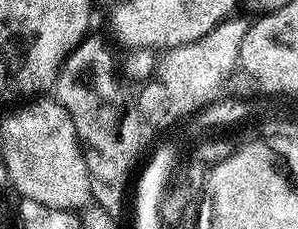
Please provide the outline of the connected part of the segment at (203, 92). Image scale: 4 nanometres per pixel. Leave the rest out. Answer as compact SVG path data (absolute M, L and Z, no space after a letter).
M234 19L223 20L196 42L188 42L179 48L168 48L161 53L157 61L156 80L166 88L173 103L182 103L184 107L202 104L207 97L214 95L214 87L217 87L226 72L234 74L238 67L235 49L240 46L248 27L247 21Z

